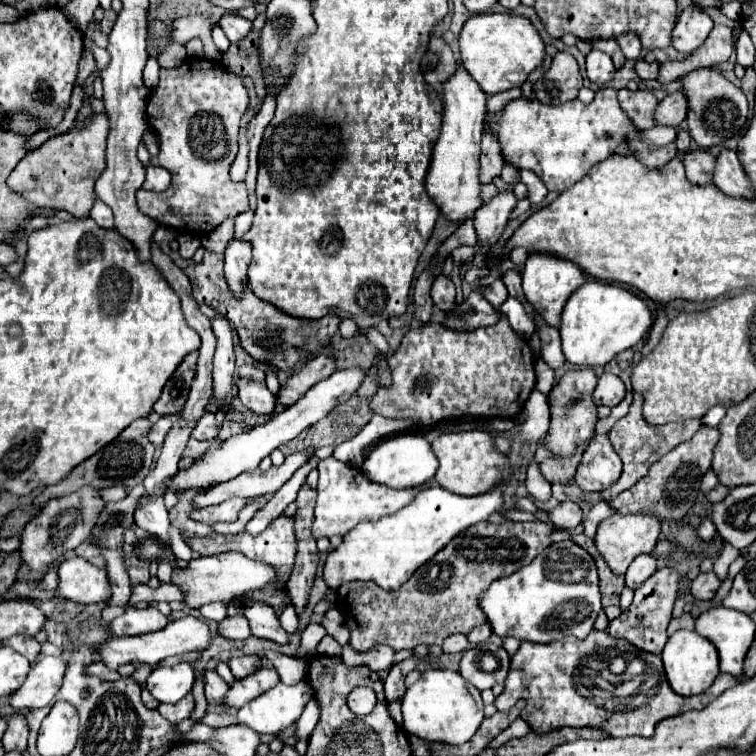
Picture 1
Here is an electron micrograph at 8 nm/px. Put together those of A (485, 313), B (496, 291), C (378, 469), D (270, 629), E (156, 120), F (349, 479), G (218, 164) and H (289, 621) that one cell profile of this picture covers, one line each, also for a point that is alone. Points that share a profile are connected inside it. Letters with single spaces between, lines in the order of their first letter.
A
B
C
D
E G
F
H

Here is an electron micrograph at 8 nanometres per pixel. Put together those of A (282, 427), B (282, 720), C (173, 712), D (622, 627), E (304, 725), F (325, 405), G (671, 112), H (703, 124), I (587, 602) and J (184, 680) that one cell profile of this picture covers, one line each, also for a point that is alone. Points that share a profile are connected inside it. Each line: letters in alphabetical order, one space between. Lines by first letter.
A F
B
C
D
E
G
H
I
J

